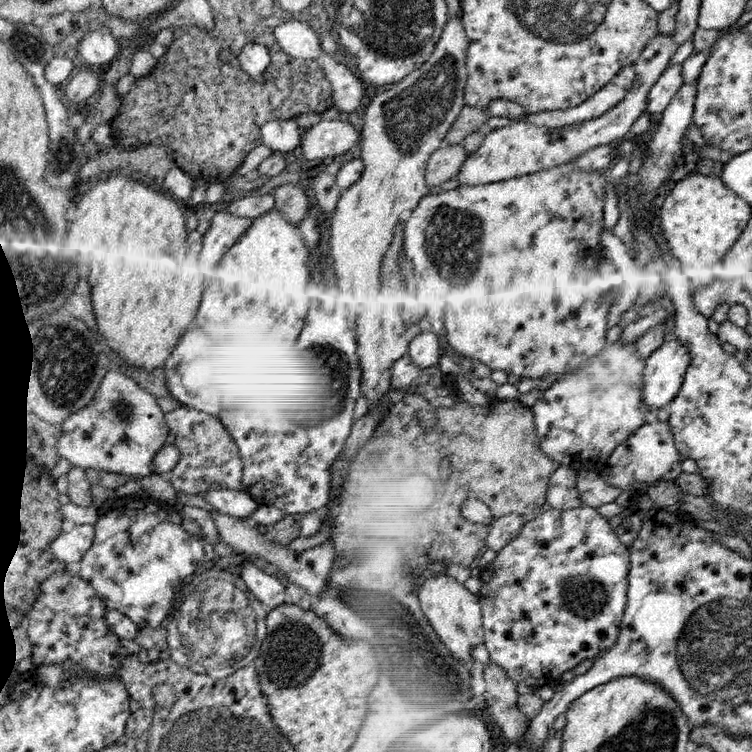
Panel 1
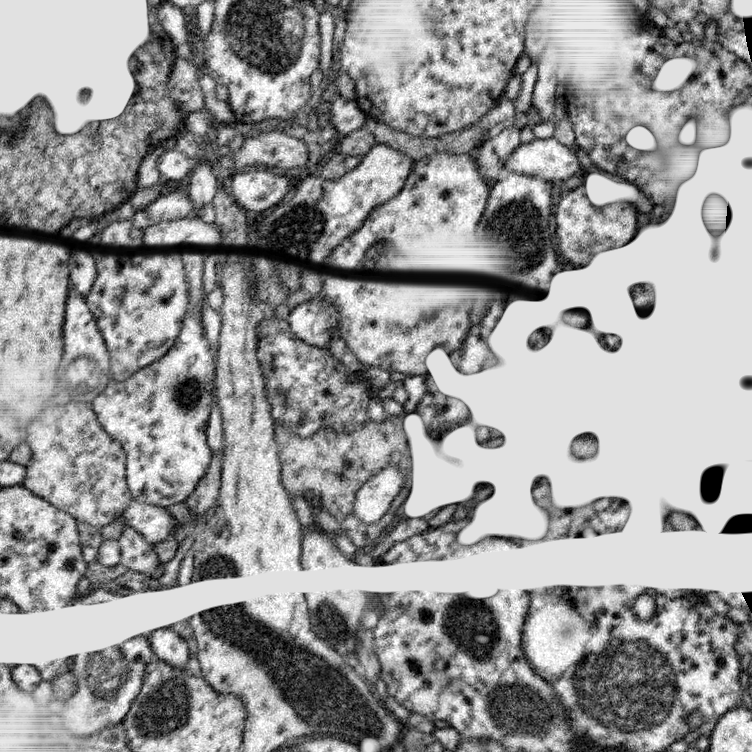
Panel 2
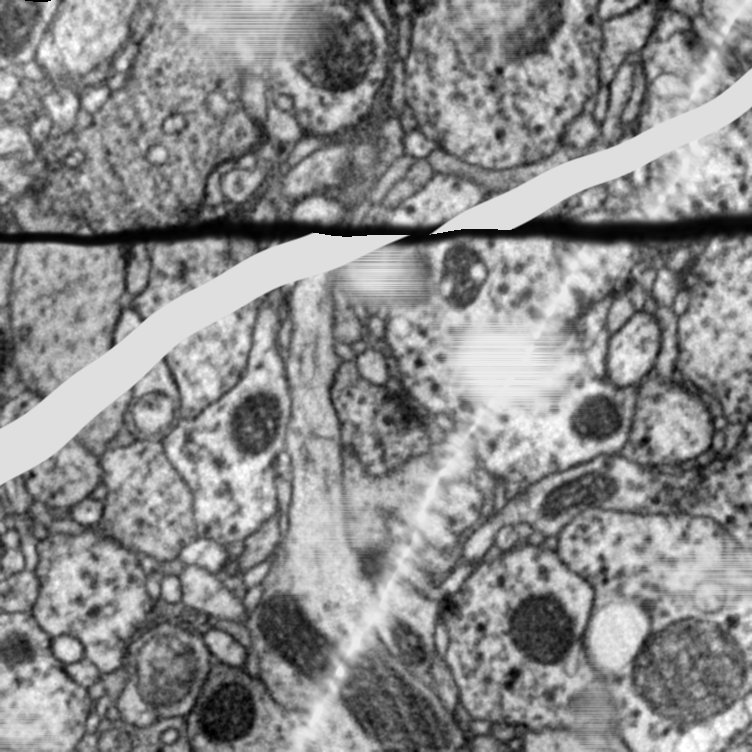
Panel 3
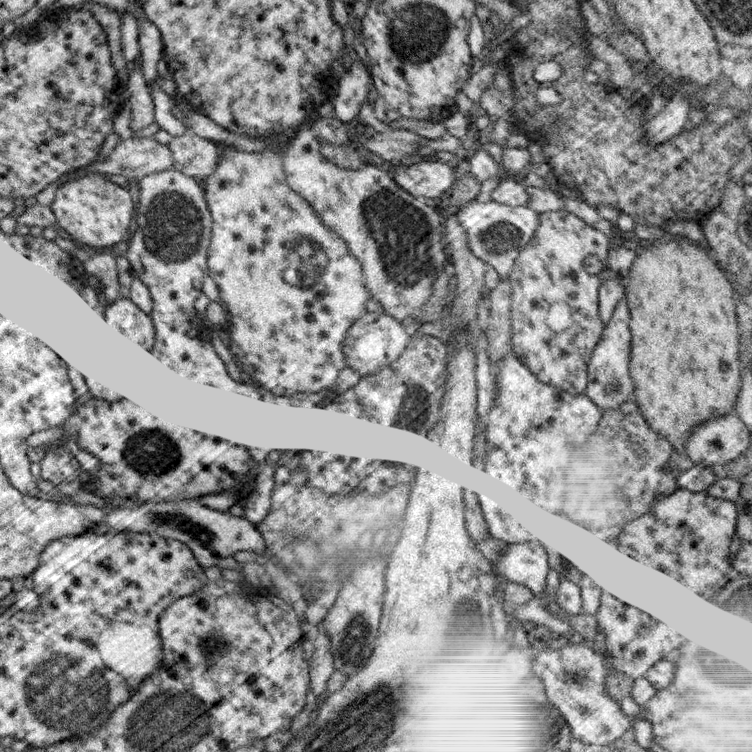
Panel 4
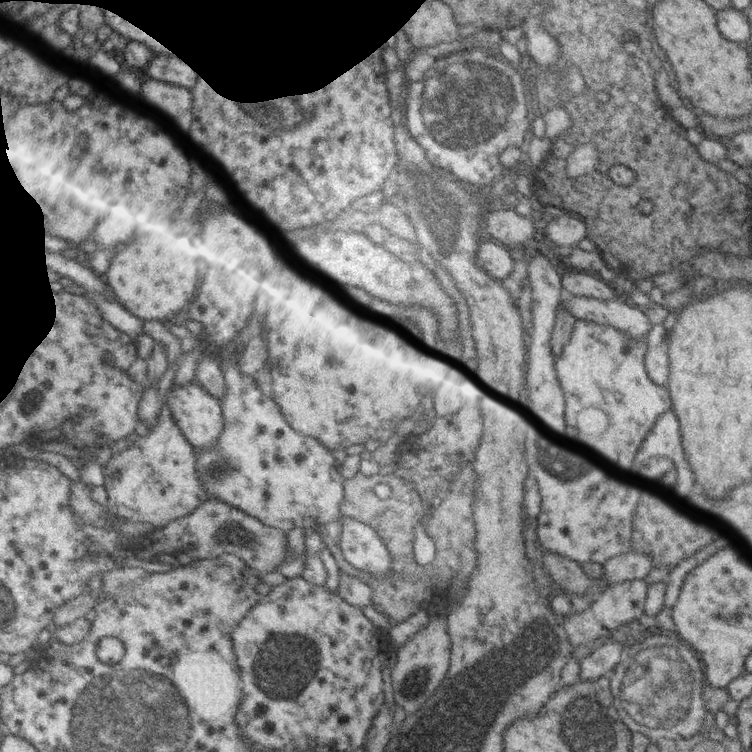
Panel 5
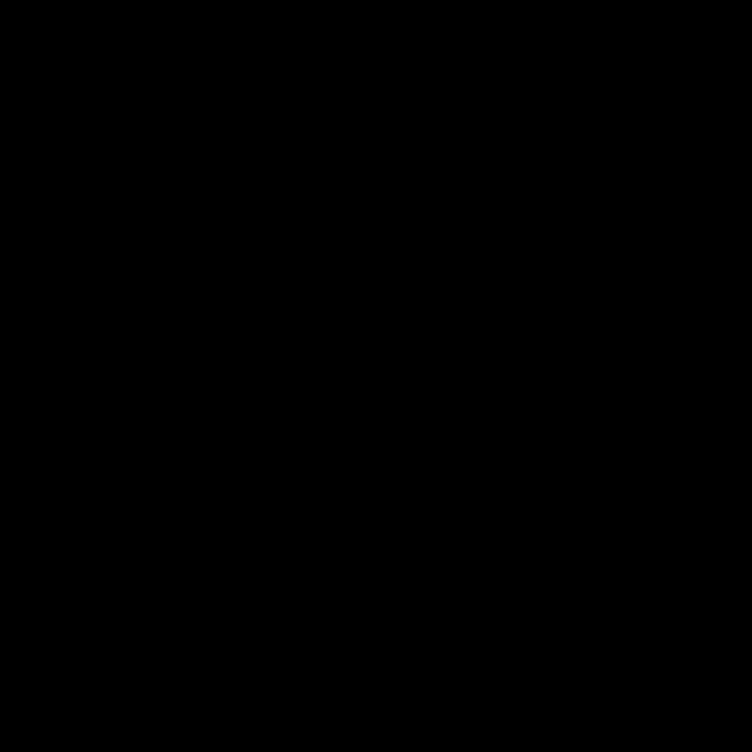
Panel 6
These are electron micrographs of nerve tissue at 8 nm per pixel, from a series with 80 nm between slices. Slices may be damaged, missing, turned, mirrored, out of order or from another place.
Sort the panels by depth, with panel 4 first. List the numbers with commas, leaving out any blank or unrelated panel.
4, 2, 3, 5, 1

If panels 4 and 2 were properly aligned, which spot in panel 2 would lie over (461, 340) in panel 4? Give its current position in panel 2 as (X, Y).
(235, 327)

